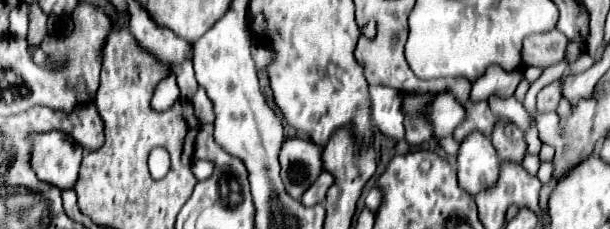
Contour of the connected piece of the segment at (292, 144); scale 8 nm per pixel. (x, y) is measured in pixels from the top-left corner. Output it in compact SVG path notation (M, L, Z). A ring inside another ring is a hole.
M288 138L280 150L282 182L286 192L300 200L308 186L322 174L322 146L306 138Z

